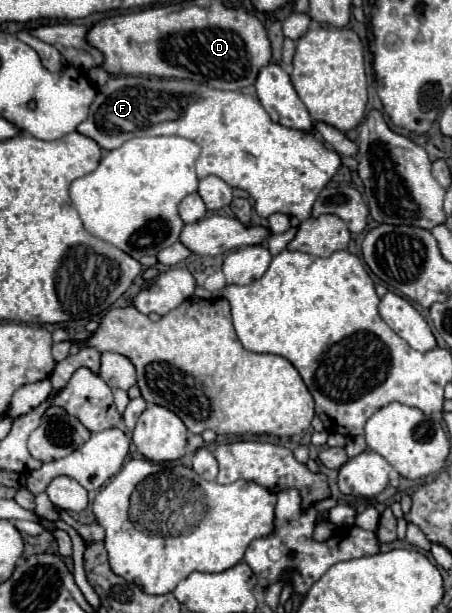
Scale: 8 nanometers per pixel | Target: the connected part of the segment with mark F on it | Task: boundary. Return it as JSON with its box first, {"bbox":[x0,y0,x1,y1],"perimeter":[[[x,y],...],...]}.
{"bbox":[78,76,342,222],"perimeter":[[[112,76],[112,78],[98,90],[98,96],[96,96],[94,104],[90,106],[90,116],[88,116],[86,122],[82,122],[82,124],[78,126],[78,132],[98,142],[98,146],[100,146],[102,150],[101,160],[110,150],[120,148],[122,142],[130,140],[130,136],[162,136],[162,134],[170,136],[170,134],[176,134],[176,136],[190,138],[190,140],[194,140],[194,142],[202,148],[200,158],[198,158],[198,162],[196,162],[198,178],[206,178],[208,174],[214,174],[214,176],[222,178],[224,182],[228,182],[230,186],[236,186],[236,188],[246,190],[246,192],[256,200],[256,206],[254,206],[254,208],[256,208],[256,212],[258,212],[262,218],[268,218],[268,216],[274,214],[274,212],[282,212],[282,214],[288,214],[288,216],[296,216],[300,222],[302,222],[302,220],[308,220],[308,218],[312,216],[312,206],[314,206],[314,202],[316,202],[316,198],[318,198],[318,194],[320,194],[320,190],[330,182],[330,178],[332,178],[332,176],[338,172],[338,168],[342,166],[340,156],[338,156],[334,150],[326,148],[324,142],[320,142],[318,138],[314,138],[312,132],[304,132],[304,130],[296,130],[296,128],[286,128],[286,126],[282,126],[282,124],[272,122],[270,114],[262,108],[262,104],[260,104],[258,98],[254,98],[254,96],[250,96],[250,94],[242,94],[242,92],[218,90],[218,88],[212,88],[212,86],[208,86],[208,84],[200,84],[200,82],[194,82],[194,80],[178,80],[178,78],[166,78],[166,80],[164,80],[164,78],[148,78],[148,76]]]}

